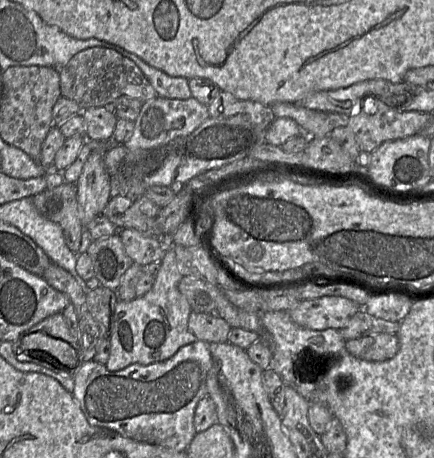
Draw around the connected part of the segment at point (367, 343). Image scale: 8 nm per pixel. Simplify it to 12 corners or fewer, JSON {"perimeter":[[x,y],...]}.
{"perimeter":[[376,334],[347,340],[352,356],[385,361],[399,350],[396,335]]}

